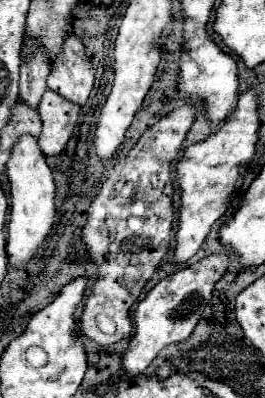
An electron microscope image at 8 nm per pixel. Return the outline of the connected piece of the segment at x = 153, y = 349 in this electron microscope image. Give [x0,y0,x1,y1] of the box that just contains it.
[121,254,229,376]

